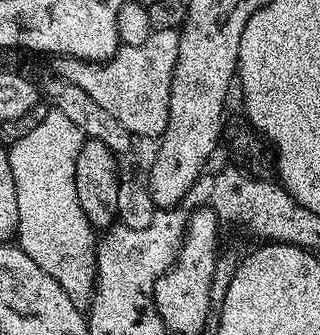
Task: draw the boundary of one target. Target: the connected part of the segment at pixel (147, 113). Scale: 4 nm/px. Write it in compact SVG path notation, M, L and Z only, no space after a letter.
M171 29L151 33L143 45L118 46L116 53L103 63L87 63L83 59L61 57L56 60L56 78L78 86L89 93L95 104L115 117L133 137L142 135L156 140L167 129L171 77L179 57L179 34Z

